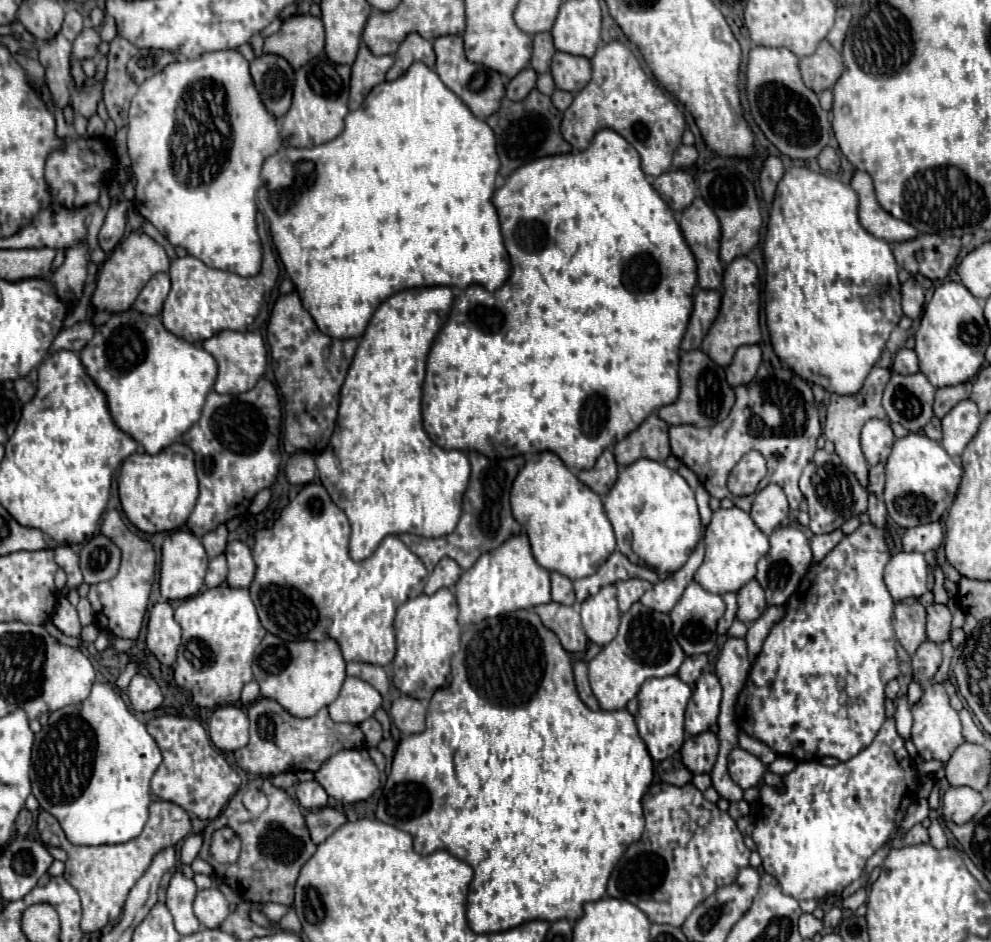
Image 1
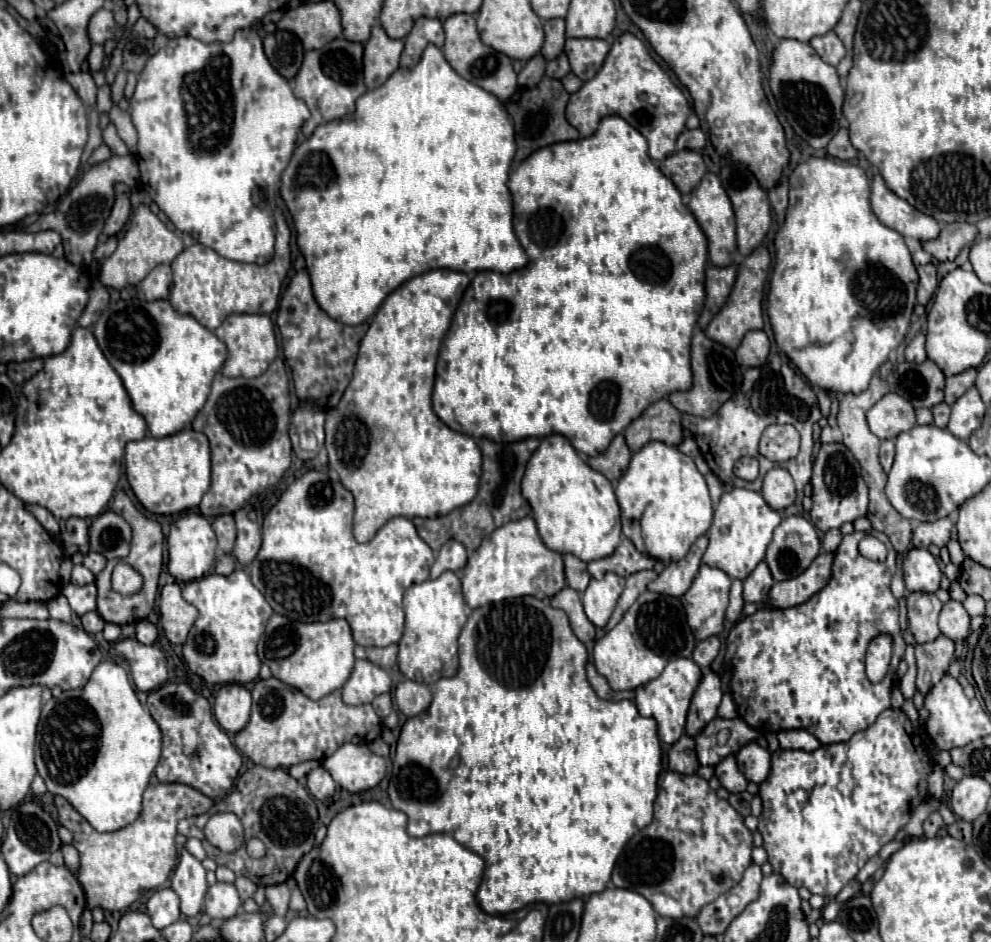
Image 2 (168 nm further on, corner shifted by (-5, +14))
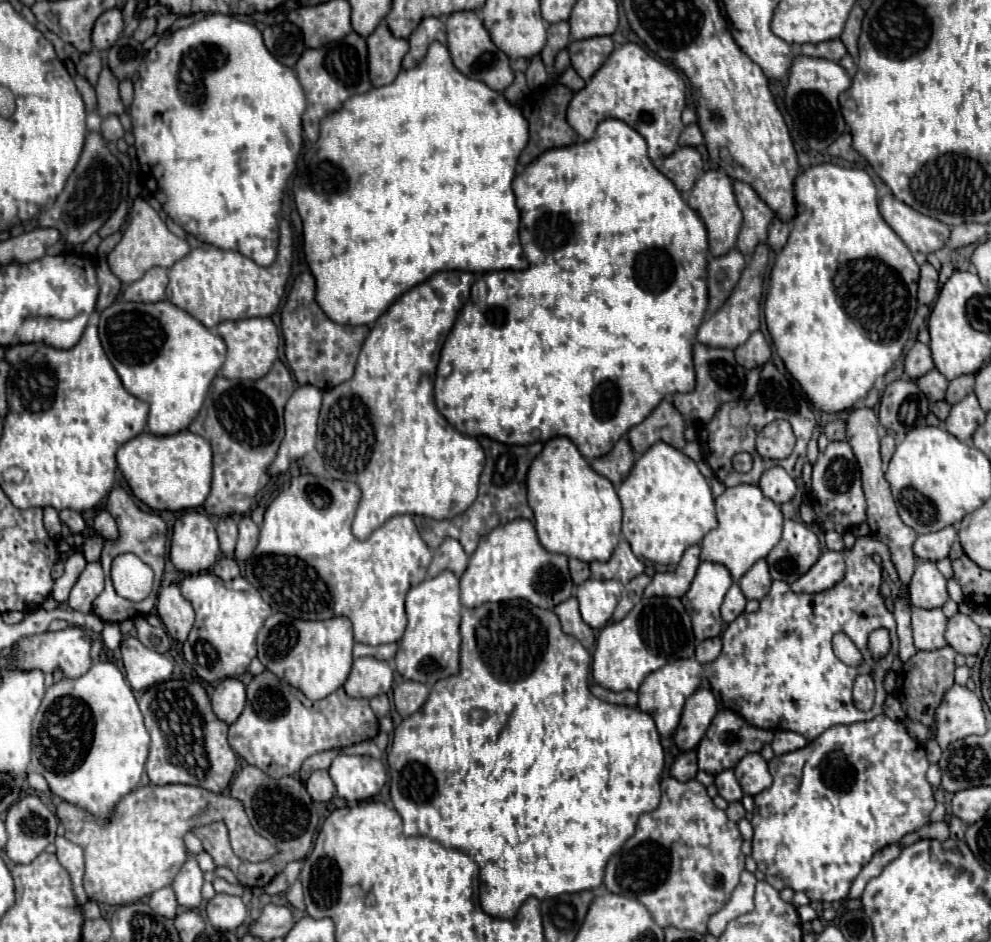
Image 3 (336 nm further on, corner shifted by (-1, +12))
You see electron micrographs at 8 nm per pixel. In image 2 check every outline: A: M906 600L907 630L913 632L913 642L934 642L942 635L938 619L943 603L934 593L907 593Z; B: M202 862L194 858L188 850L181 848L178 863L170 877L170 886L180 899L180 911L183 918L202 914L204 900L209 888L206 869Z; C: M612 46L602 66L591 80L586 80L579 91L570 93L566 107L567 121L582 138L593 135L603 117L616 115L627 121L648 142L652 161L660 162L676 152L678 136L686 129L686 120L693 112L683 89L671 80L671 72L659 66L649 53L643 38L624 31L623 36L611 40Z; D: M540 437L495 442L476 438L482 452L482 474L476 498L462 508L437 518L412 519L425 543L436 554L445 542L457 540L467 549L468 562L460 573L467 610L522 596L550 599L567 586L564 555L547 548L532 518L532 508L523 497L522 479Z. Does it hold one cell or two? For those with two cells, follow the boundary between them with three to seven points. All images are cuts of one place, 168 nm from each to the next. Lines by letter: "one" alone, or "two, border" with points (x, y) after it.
A: one
B: one
C: one
D: two, border (531, 515), (508, 521), (497, 529), (493, 529), (468, 555)

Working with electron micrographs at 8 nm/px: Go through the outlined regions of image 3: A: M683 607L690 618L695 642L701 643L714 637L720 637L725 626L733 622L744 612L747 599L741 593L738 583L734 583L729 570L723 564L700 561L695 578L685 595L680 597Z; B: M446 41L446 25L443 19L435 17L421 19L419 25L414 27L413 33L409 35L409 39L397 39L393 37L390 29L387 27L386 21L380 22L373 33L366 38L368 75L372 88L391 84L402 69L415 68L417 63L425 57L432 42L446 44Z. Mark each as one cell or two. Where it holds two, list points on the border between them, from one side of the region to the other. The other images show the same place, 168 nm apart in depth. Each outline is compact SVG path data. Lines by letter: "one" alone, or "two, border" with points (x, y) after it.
A: two, border (733, 582), (726, 591), (719, 608), (720, 617), (725, 625)
B: two, border (408, 39), (408, 49), (401, 60), (402, 68)

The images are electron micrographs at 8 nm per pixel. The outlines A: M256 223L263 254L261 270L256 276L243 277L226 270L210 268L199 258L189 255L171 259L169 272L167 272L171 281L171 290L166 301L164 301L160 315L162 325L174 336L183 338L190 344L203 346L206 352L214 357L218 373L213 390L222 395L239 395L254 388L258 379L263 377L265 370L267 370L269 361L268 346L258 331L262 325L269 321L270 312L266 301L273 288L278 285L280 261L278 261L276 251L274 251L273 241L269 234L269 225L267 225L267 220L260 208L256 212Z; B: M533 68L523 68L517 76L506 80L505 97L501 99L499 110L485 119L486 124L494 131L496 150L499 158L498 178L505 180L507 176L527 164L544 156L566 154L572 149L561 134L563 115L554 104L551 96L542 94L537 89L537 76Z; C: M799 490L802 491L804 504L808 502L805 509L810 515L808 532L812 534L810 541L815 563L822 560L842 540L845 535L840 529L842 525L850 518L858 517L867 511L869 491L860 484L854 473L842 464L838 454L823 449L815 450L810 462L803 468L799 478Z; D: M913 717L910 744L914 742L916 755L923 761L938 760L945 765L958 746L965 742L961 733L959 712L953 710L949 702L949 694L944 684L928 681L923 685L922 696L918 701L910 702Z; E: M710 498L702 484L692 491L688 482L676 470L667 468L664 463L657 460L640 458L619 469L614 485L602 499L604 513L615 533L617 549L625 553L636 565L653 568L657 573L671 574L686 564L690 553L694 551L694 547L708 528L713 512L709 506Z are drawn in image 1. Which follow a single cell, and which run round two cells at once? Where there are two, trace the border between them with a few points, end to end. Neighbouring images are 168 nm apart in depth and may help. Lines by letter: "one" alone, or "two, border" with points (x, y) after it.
A: two, border (257, 332), (255, 330), (225, 329), (205, 339), (201, 344)
B: two, border (536, 87), (520, 100), (504, 97)
C: two, border (839, 529), (836, 528), (812, 535)
D: one
E: two, border (694, 491), (693, 494), (697, 513), (700, 516), (702, 533)

